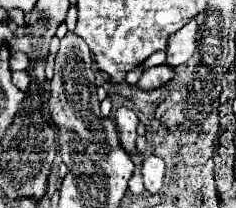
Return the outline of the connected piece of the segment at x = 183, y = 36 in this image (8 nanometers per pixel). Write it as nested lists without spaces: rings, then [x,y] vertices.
[[[188,20],[172,38],[168,38],[168,48],[166,48],[166,64],[168,66],[180,66],[184,64],[192,54],[194,54],[194,44],[196,44],[196,20]]]

